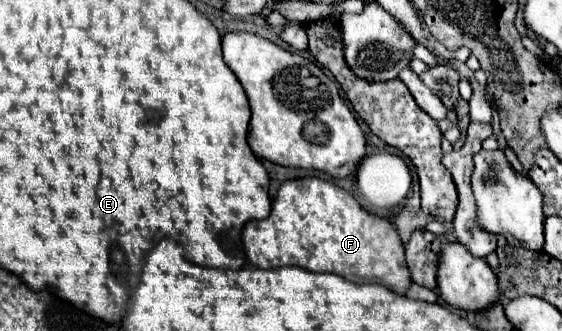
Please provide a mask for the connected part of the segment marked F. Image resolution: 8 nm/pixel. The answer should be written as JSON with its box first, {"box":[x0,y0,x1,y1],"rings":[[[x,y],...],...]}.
{"box":[243,178,411,294],"rings":[[[321,178],[287,180],[279,186],[273,210],[265,220],[251,220],[243,228],[247,260],[259,268],[301,266],[311,272],[333,272],[353,282],[375,282],[397,294],[411,284],[405,252],[391,222],[367,212],[353,194]]]}

